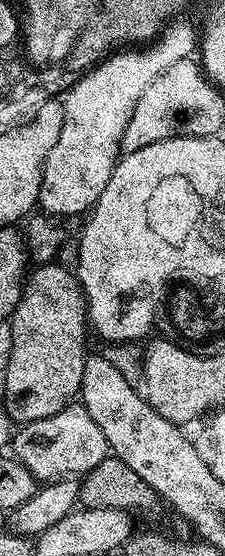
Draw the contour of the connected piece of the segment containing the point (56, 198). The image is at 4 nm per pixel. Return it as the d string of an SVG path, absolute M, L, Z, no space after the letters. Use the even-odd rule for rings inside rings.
M170 21L160 34L140 49L122 49L86 72L63 95L63 129L59 141L47 153L37 202L50 217L84 216L107 189L111 173L122 154L121 138L143 89L180 59L188 59L198 50L199 31L189 23ZM142 50L142 51L139 51Z

